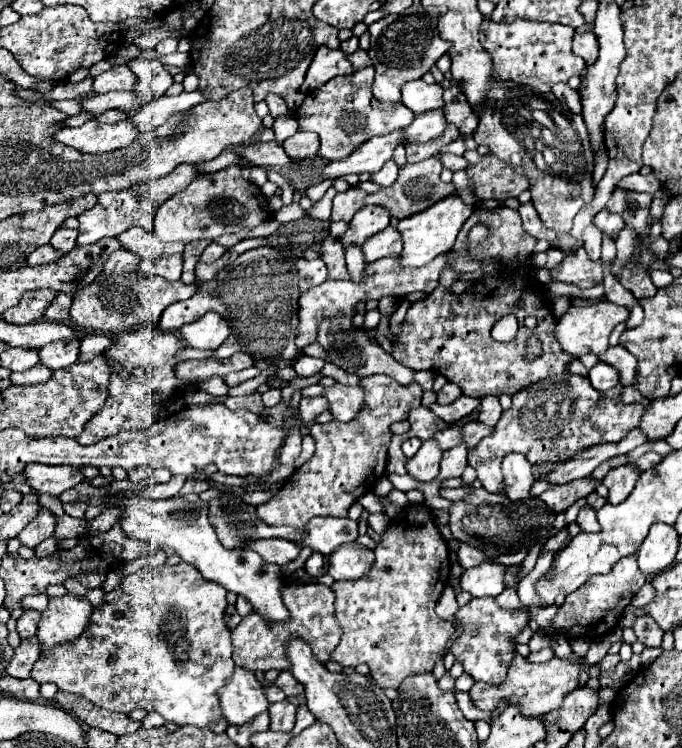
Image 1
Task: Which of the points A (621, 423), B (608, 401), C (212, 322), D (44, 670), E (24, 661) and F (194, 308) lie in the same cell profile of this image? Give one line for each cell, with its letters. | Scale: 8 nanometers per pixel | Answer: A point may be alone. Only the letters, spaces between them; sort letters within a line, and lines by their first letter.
A B
C
D
E
F

